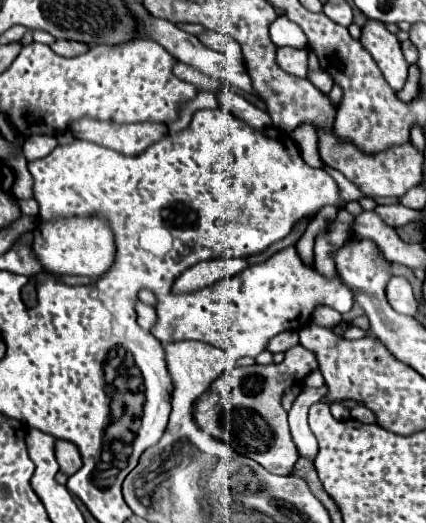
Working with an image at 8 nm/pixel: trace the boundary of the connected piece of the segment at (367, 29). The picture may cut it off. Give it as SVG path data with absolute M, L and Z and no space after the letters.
M367 19L359 41L371 53L371 57L377 61L387 83L393 89L401 91L403 83L407 79L409 63L403 57L401 41L397 39L397 35L391 33L385 23L375 21L375 19Z

